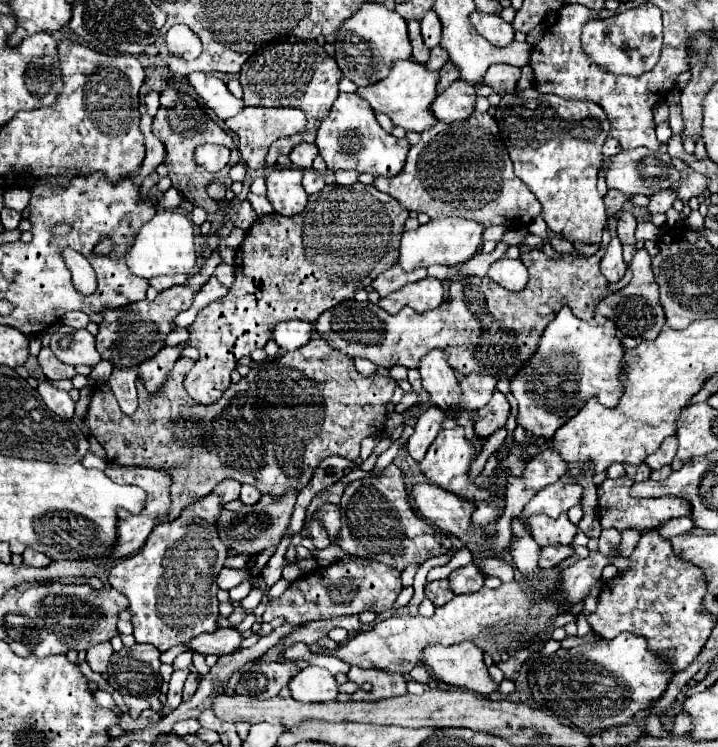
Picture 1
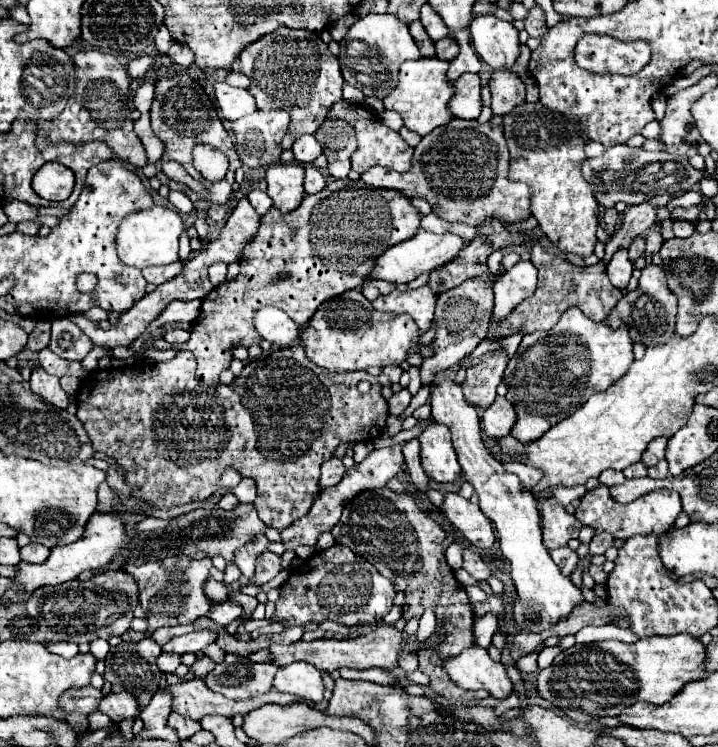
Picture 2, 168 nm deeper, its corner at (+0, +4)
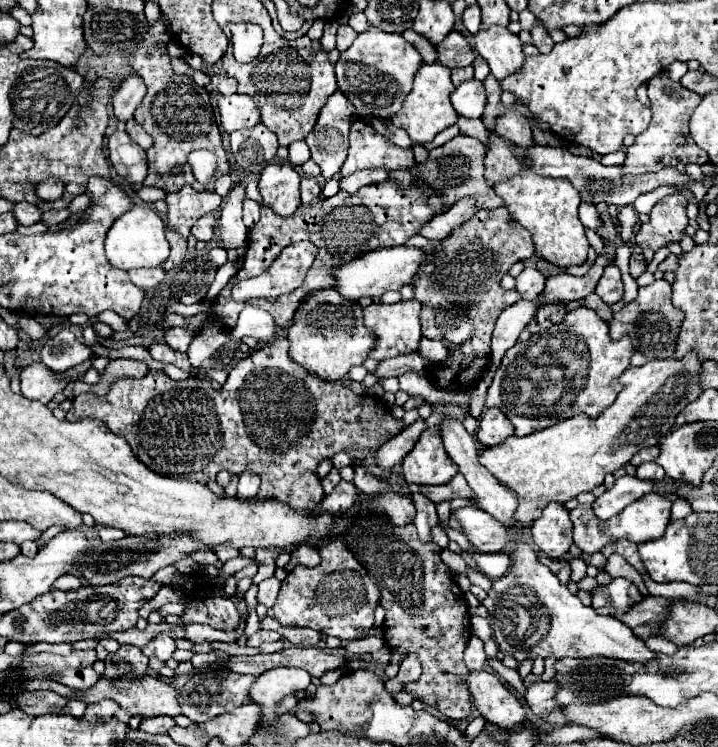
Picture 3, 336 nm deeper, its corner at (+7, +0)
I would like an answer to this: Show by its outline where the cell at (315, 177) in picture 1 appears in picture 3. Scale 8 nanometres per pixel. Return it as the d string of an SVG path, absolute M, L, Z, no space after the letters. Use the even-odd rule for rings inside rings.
M303 176L303 180L301 180L301 202L311 204L319 196L321 196L319 182L315 178L311 178L311 176Z

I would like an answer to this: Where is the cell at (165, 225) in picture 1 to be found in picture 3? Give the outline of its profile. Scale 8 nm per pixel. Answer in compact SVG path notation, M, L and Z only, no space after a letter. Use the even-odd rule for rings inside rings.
M133 206L109 228L105 238L105 254L107 254L107 260L121 270L159 266L169 256L169 242L165 238L165 222L151 206Z

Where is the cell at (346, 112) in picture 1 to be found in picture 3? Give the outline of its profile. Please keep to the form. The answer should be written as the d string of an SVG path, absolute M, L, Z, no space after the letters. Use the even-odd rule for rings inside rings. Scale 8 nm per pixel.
M355 120L351 126L347 160L341 166L341 176L349 176L363 168L413 168L415 158L411 150L403 150L389 144L373 126L363 120Z

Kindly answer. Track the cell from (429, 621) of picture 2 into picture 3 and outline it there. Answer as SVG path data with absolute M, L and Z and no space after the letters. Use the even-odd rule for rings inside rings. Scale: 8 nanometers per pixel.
M409 656L401 662L401 668L399 668L399 674L393 678L393 680L387 680L385 682L385 688L393 694L393 692L399 692L403 690L403 686L407 682L415 682L417 678L421 676L421 664L417 660L417 656Z

